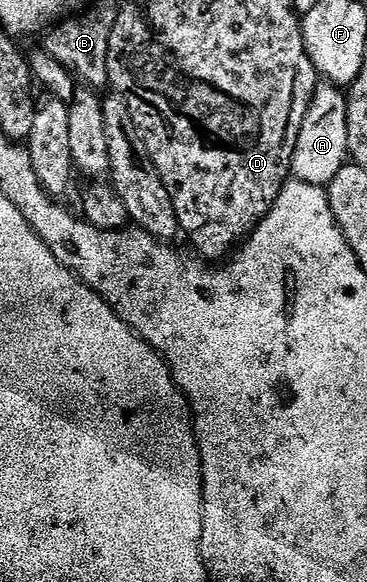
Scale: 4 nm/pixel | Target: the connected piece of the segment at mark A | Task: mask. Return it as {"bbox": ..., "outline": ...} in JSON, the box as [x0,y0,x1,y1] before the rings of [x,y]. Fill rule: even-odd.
{"bbox":[290,81,349,186],"outline":[[[320,81],[313,92],[307,114],[304,115],[299,139],[292,156],[290,173],[299,181],[311,185],[327,186],[332,178],[349,160],[349,143],[347,142],[348,97],[338,86],[329,81]]]}

